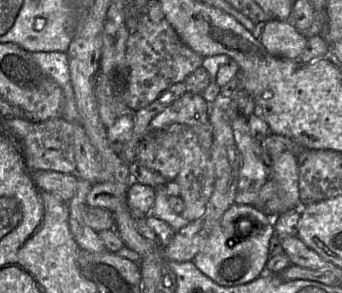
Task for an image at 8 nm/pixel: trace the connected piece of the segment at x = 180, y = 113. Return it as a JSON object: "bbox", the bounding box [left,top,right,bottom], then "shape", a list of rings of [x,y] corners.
{"bbox":[136,93,215,222],"shape":[[[184,93],[171,105],[156,115],[148,125],[137,147],[136,161],[142,166],[155,171],[180,187],[180,196],[184,210],[180,215],[189,222],[201,217],[206,209],[215,184],[215,166],[211,159],[213,143],[212,128],[209,124],[209,103],[200,94]]]}

